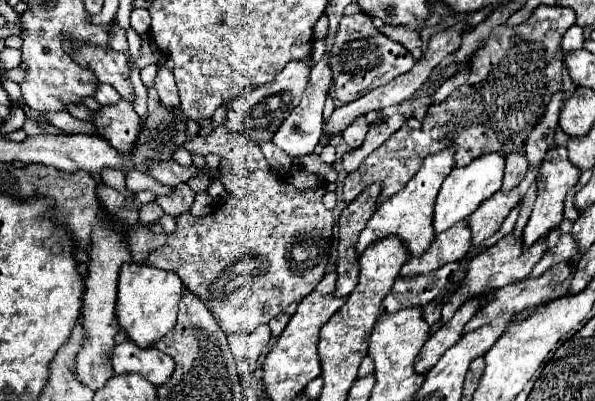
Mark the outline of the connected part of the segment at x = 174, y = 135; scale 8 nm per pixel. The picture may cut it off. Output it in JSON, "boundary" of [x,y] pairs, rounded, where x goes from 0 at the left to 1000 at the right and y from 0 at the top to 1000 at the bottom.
{"boundary":[[[252,217],[249,222],[249,292],[242,297],[242,312],[239,312],[239,337],[232,342],[232,367],[225,372],[222,382],[222,401],[225,401],[225,416],[232,426],[242,426],[242,397],[245,392],[255,392],[255,397],[269,397],[269,401],[279,401],[279,397],[289,397],[289,382],[296,367],[309,362],[309,352],[329,342],[336,327],[333,307],[316,297],[313,287],[306,287],[303,272],[279,272],[269,247],[266,247],[266,232]]]}

